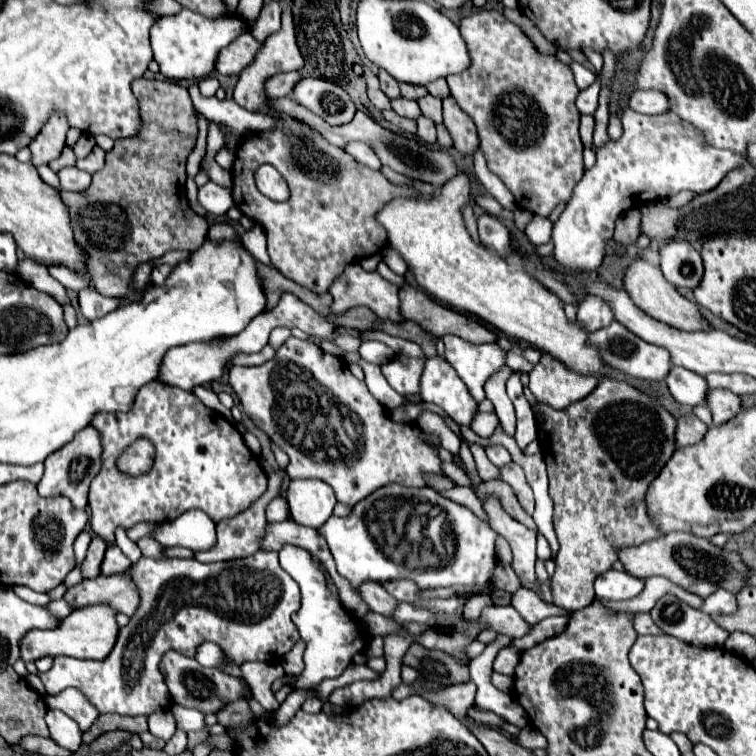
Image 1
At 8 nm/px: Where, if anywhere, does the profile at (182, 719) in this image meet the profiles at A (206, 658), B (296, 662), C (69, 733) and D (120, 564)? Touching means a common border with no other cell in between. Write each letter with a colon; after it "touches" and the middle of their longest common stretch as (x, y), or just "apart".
A: apart
B: apart
C: apart
D: apart

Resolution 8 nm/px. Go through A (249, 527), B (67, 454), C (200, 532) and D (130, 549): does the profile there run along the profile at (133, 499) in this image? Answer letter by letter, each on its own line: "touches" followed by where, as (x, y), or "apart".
A: touches (250, 505)
B: touches (100, 462)
C: touches (188, 511)
D: touches (115, 530)

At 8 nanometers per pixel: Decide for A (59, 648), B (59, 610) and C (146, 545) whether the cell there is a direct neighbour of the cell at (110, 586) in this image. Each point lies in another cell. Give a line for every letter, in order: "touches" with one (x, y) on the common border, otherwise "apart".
A: touches (99, 603)
B: touches (69, 603)
C: apart

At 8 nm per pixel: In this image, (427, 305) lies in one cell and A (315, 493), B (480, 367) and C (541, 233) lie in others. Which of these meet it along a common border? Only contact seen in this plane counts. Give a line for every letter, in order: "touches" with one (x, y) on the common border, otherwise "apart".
A: apart
B: touches (467, 341)
C: apart

